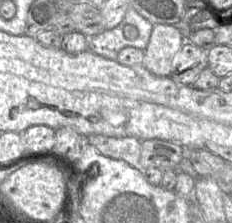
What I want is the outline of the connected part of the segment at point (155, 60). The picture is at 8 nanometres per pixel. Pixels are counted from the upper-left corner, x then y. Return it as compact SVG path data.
M153 25L142 65L155 76L169 77L173 70L173 59L183 43L184 36L176 26Z

